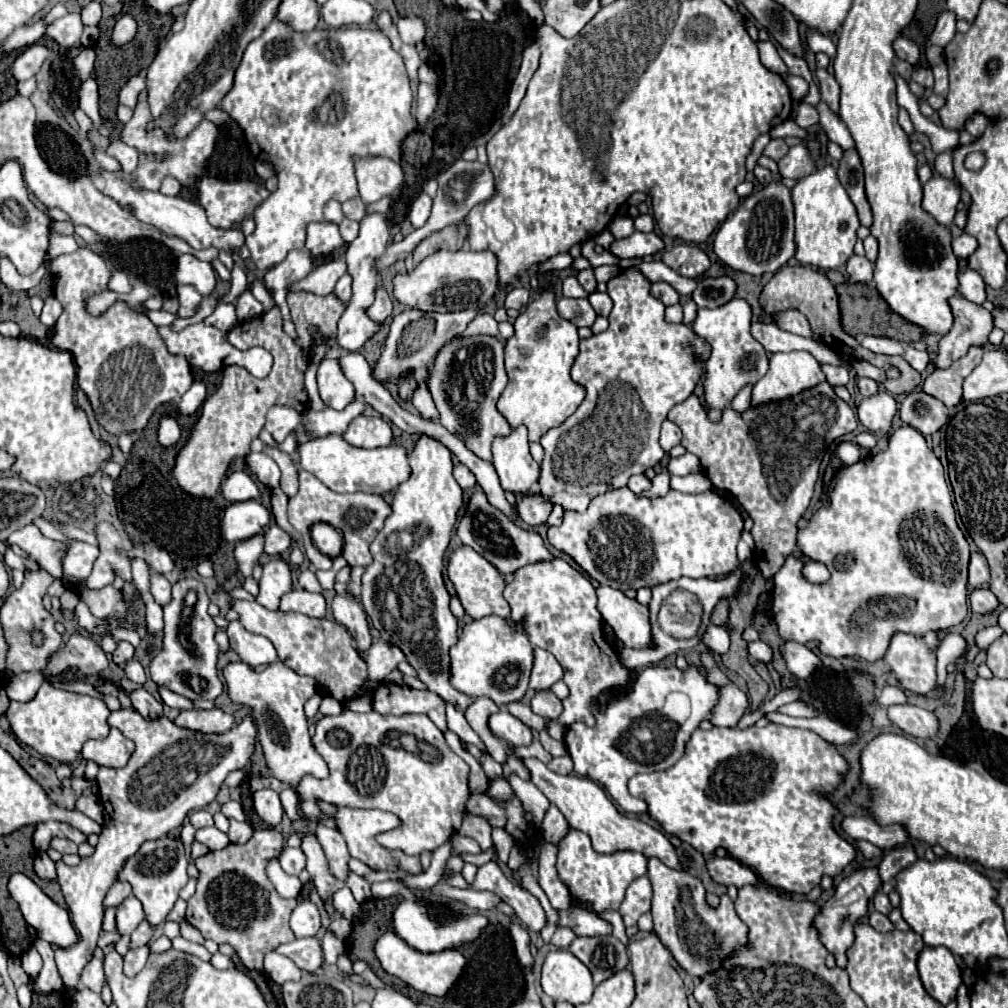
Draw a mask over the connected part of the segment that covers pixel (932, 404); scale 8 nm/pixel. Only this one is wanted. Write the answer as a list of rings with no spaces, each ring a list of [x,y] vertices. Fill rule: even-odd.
[[[921,390],[909,392],[905,396],[905,400],[901,402],[899,414],[905,424],[923,432],[923,436],[931,436],[933,432],[941,430],[949,420],[947,406],[941,400],[929,396]]]

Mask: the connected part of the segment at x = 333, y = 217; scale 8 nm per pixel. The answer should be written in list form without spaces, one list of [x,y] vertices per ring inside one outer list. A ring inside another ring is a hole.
[[[329,200],[325,204],[325,220],[339,224],[343,220],[343,212],[341,212],[341,204],[337,200]]]

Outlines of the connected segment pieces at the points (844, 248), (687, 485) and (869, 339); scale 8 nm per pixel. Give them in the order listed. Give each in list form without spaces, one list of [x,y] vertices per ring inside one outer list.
[[[825,164],[815,174],[809,174],[793,186],[793,204],[795,204],[795,258],[801,264],[833,270],[845,264],[853,254],[853,244],[857,240],[859,218],[857,210],[851,204],[851,198],[837,180],[837,172],[831,164]]]
[[[689,474],[689,476],[671,476],[671,488],[679,490],[679,492],[689,492],[689,494],[697,494],[697,492],[705,492],[711,488],[711,480],[707,480],[705,474]]]
[[[865,336],[861,342],[867,350],[875,354],[903,354],[903,344],[899,340],[891,338],[877,338],[877,336]]]

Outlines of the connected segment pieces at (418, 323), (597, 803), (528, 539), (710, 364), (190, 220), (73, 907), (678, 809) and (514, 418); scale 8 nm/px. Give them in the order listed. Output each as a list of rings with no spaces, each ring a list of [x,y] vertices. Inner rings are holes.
[[[471,308],[471,310],[461,310],[461,312],[447,312],[447,314],[437,314],[437,312],[419,312],[419,310],[405,310],[393,318],[389,338],[385,340],[383,354],[377,362],[377,368],[373,370],[375,380],[379,382],[395,382],[399,374],[407,370],[425,370],[427,364],[435,358],[435,352],[451,336],[461,334],[467,324],[481,312],[481,308]]]
[[[527,758],[525,766],[529,770],[531,782],[547,796],[547,800],[551,804],[555,804],[563,812],[563,816],[571,828],[581,830],[591,838],[593,848],[597,852],[611,854],[611,852],[619,852],[619,850],[635,850],[647,858],[659,858],[663,864],[667,864],[671,868],[681,868],[677,850],[669,842],[669,838],[659,828],[655,828],[639,818],[629,818],[629,816],[617,812],[617,808],[613,806],[613,802],[609,800],[605,790],[599,784],[595,784],[593,780],[577,776],[577,774],[559,776],[535,758]]]
[[[477,490],[471,494],[467,510],[457,526],[457,536],[461,538],[463,544],[475,548],[475,552],[479,552],[487,560],[491,560],[491,564],[495,564],[499,568],[499,572],[503,572],[503,574],[511,574],[533,562],[555,558],[555,554],[551,550],[547,550],[539,532],[529,532],[529,530],[523,530],[521,526],[517,526],[501,510],[497,510],[495,506],[489,504],[483,490]]]
[[[735,296],[727,304],[719,308],[699,308],[699,314],[691,328],[695,330],[697,336],[707,340],[713,348],[711,358],[705,362],[707,374],[703,376],[705,382],[705,400],[709,406],[709,416],[711,420],[719,420],[719,412],[731,404],[735,394],[747,386],[755,384],[759,378],[765,376],[769,356],[763,350],[763,346],[751,336],[751,306],[747,300]]]
[[[101,170],[101,176],[107,182],[105,188],[103,188],[103,194],[105,196],[113,198],[121,208],[129,210],[137,220],[159,228],[165,234],[183,238],[193,248],[209,248],[209,246],[215,246],[219,250],[231,252],[231,248],[239,250],[243,246],[243,242],[245,242],[245,236],[243,236],[243,232],[239,228],[229,228],[229,230],[221,230],[221,228],[217,230],[217,228],[213,228],[207,222],[207,216],[205,216],[203,208],[199,204],[195,204],[195,202],[183,200],[181,196],[165,196],[161,192],[151,192],[151,190],[145,190],[145,188],[133,188],[131,182],[129,182],[129,178],[121,170],[119,172]]]
[[[111,684],[99,686],[103,694],[113,694],[121,700],[121,710],[111,712],[109,726],[119,728],[127,738],[135,742],[135,752],[123,768],[99,768],[97,784],[103,804],[111,804],[113,812],[103,826],[101,838],[93,856],[81,858],[79,866],[67,866],[57,862],[57,882],[69,906],[71,922],[77,932],[77,942],[67,948],[55,948],[55,960],[59,974],[67,988],[77,988],[83,966],[91,960],[97,946],[103,922],[103,898],[107,890],[117,882],[117,876],[125,862],[137,854],[143,842],[157,840],[169,830],[179,828],[191,810],[201,810],[215,800],[223,780],[229,772],[241,770],[253,756],[257,740],[257,724],[251,714],[241,724],[223,734],[203,734],[175,726],[169,718],[161,716],[145,720],[133,710],[129,694]]]
[[[767,724],[763,728],[751,726],[745,730],[735,730],[735,728],[711,728],[711,730],[697,730],[691,740],[687,742],[687,752],[683,756],[683,760],[679,760],[673,768],[669,768],[667,772],[651,772],[651,774],[639,774],[633,776],[629,780],[629,792],[635,798],[641,798],[647,804],[647,812],[649,816],[663,828],[665,834],[677,836],[681,842],[691,844],[695,850],[703,852],[703,854],[713,854],[717,850],[717,846],[725,848],[733,858],[737,858],[739,862],[747,864],[753,872],[757,872],[761,876],[761,880],[781,892],[811,892],[819,882],[821,876],[837,876],[841,874],[841,870],[855,858],[855,848],[851,844],[847,844],[831,826],[831,818],[835,814],[833,804],[821,796],[821,792],[829,792],[833,790],[839,782],[841,782],[841,774],[847,772],[847,762],[845,758],[835,750],[833,744],[821,740],[815,732],[809,730],[799,730],[799,728],[787,728],[787,726],[779,726],[779,724]]]
[[[551,286],[543,288],[539,298],[535,298],[527,308],[525,314],[521,314],[515,322],[515,334],[505,344],[505,368],[509,376],[509,384],[505,392],[499,398],[499,412],[507,418],[511,428],[517,428],[519,424],[525,424],[529,428],[529,442],[539,442],[541,436],[555,428],[555,424],[561,424],[567,416],[571,416],[579,404],[583,402],[583,388],[571,380],[571,366],[579,354],[579,336],[577,326],[557,312],[557,296]]]

